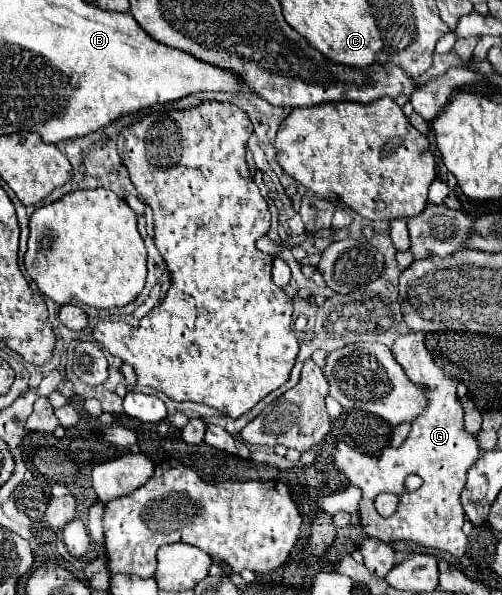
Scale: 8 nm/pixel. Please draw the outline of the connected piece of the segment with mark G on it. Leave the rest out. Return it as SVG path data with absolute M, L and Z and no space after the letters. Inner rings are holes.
M410 331L398 337L392 345L392 353L412 381L428 387L426 411L412 421L410 437L402 443L402 447L384 447L380 455L368 455L362 453L356 443L334 445L334 467L342 471L352 485L362 489L360 521L368 537L384 543L394 543L402 539L414 541L416 545L442 549L456 557L462 557L466 553L468 537L462 533L466 517L460 505L460 493L466 485L466 471L480 455L476 435L464 433L464 409L456 395L458 383L434 365L432 355L424 345L422 331ZM410 473L418 473L422 477L422 487L418 487L416 491L404 489L404 479ZM384 491L396 493L400 497L398 511L392 517L382 517L374 509L374 497Z

